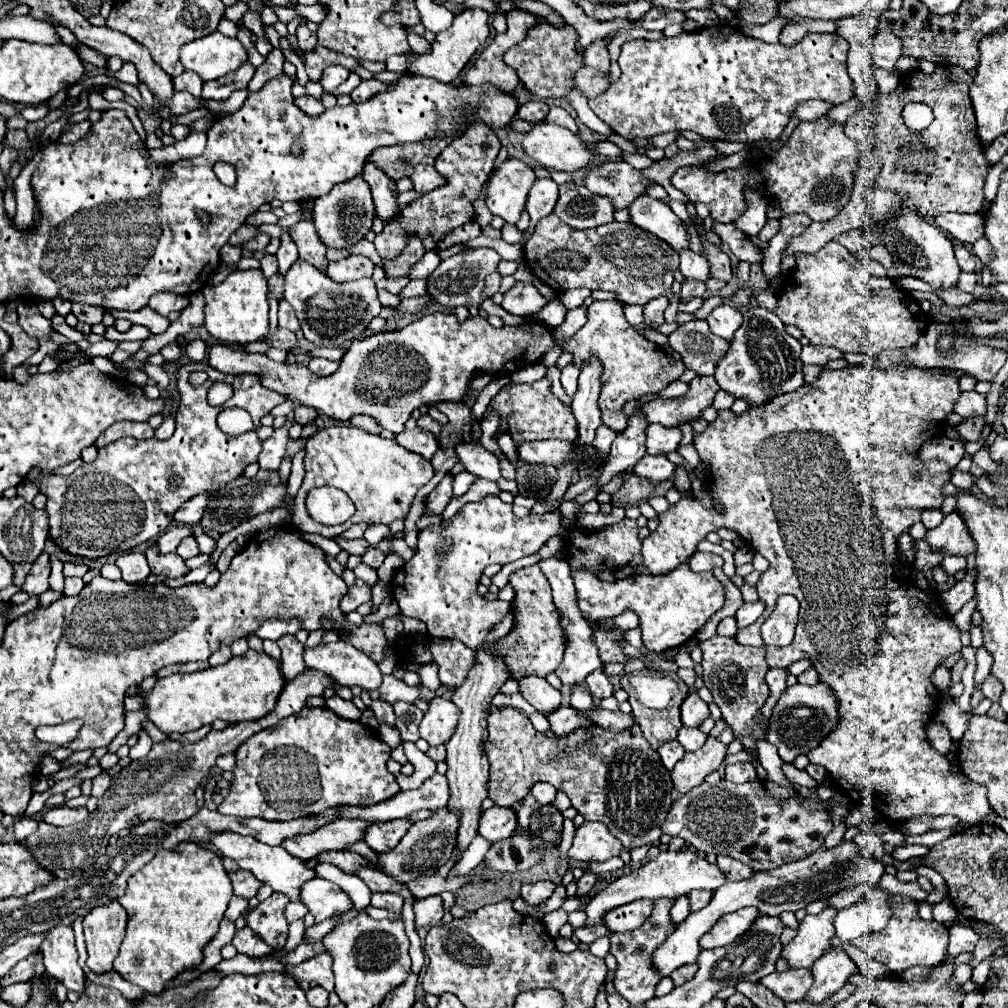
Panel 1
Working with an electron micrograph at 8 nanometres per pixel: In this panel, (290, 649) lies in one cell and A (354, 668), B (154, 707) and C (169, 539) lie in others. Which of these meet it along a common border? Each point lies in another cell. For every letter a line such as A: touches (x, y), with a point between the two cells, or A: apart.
A: touches (304, 659)
B: touches (281, 673)
C: apart

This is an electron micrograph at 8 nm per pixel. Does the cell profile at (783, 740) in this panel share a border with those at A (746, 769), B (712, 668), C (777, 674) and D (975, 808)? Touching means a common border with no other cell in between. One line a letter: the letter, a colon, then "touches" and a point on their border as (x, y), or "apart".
A: apart
B: touches (766, 731)
C: touches (775, 703)
D: touches (837, 713)

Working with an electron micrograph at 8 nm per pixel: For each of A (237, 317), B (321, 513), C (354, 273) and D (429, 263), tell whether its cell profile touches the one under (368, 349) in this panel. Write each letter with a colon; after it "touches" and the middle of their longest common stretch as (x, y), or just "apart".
A: touches (228, 344)
B: apart
C: apart
D: apart

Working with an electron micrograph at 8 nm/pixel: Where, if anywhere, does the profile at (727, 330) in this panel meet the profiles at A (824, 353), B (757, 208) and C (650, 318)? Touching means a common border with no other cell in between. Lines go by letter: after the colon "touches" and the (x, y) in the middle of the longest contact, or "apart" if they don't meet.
A: apart
B: apart
C: apart

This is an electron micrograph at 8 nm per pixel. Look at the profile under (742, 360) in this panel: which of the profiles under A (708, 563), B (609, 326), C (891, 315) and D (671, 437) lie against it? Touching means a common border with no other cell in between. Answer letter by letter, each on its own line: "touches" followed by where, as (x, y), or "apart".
A: apart
B: apart
C: touches (779, 318)
D: apart

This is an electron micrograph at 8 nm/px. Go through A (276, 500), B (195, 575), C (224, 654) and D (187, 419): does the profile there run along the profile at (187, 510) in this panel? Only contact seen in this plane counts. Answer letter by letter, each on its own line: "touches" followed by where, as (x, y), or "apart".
A: touches (206, 507)
B: apart
C: apart
D: touches (187, 500)

